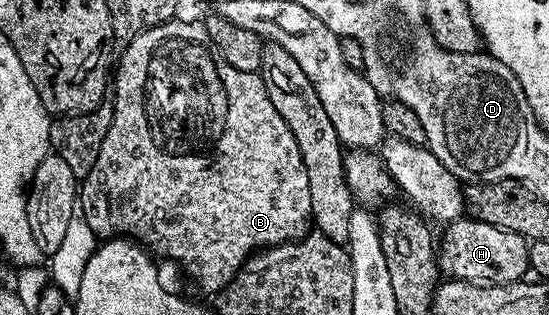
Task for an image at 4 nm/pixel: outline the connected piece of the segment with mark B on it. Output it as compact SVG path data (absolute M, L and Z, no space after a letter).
M177 17L131 36L126 46L128 48L124 56L121 59L119 56L114 67L116 99L111 100L112 120L106 141L102 141L102 149L98 149L98 161L94 161L94 169L90 169L78 187L78 199L82 203L86 222L96 234L97 240L127 237L161 260L173 259L190 278L200 282L201 289L208 297L215 296L238 274L240 266L248 260L249 255L266 247L276 247L280 243L292 243L313 230L306 165L302 165L298 141L294 141L294 133L290 133L286 121L282 121L282 113L274 109L274 101L270 101L270 93L266 93L263 78L255 71L234 69L234 65L227 63L222 53L218 53L214 41L210 41L210 33L206 33L203 22L191 23L188 19Z

